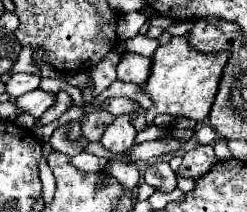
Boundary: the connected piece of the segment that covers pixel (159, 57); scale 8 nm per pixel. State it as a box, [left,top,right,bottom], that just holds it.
[143,37,229,126]

